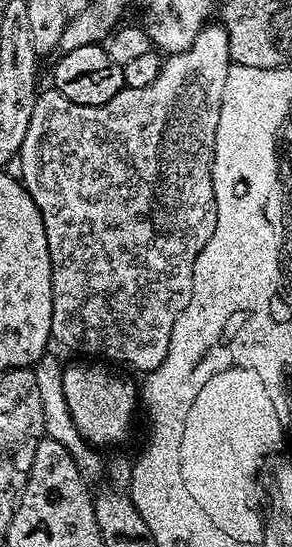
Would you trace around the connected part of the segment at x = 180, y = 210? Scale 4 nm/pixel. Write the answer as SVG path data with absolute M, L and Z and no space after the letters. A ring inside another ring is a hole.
M209 23L197 32L197 38L195 43L191 43L191 47L178 53L170 53L162 60L161 69L149 86L120 89L110 101L102 105L71 103L71 99L67 99L52 87L46 88L46 93L44 90L38 96L35 111L31 111L31 124L27 126L27 139L23 139L23 147L19 154L19 162L21 161L19 180L31 195L35 207L39 207L39 215L43 219L47 235L53 284L51 331L52 340L56 344L58 341L59 344L74 349L77 352L74 354L84 355L89 359L104 359L109 363L122 361L133 369L141 369L140 371L154 369L163 363L171 343L175 319L179 319L183 307L191 303L195 259L199 251L207 247L207 239L211 239L215 231L217 204L213 190L213 152L215 135L219 127L219 107L223 99L223 87L227 87L230 64L229 36L225 26L220 23Z

